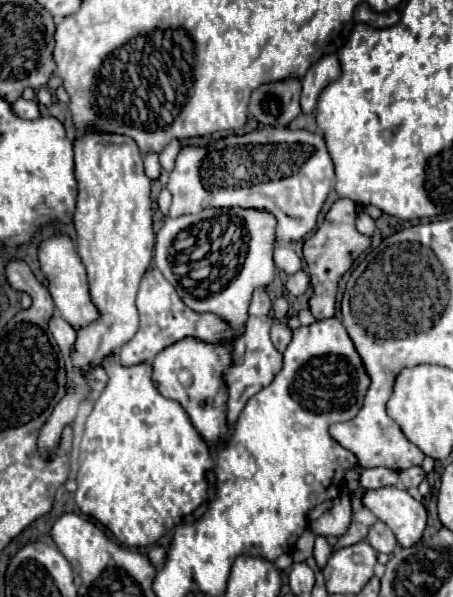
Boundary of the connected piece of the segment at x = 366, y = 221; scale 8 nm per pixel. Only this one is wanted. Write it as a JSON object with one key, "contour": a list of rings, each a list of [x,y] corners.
{"contour":[[[360,213],[358,215],[358,221],[356,221],[356,227],[358,227],[360,233],[372,235],[374,233],[374,219],[370,215],[366,215],[366,213]]]}

